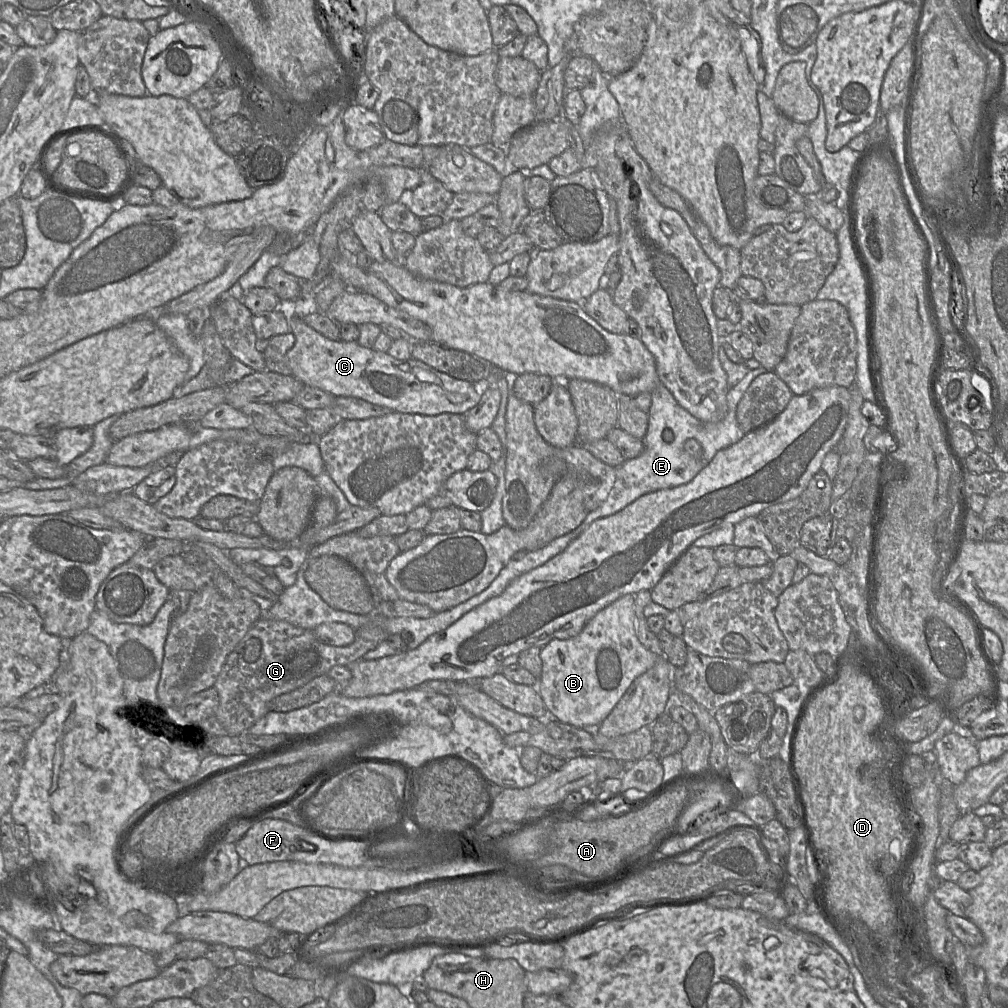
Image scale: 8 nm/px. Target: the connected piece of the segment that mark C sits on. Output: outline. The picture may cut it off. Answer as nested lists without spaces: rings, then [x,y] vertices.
[[[290,308],[286,318],[295,336],[294,346],[286,353],[291,375],[304,385],[321,389],[334,397],[360,398],[402,413],[463,415],[479,402],[484,392],[481,382],[478,382],[481,384],[478,391],[474,383],[456,379],[413,358],[398,360],[387,352],[365,348],[357,341],[330,340],[308,326]]]

